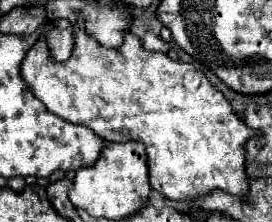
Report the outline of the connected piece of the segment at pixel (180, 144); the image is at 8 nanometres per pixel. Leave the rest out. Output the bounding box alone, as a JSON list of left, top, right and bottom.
[21,24,255,202]

